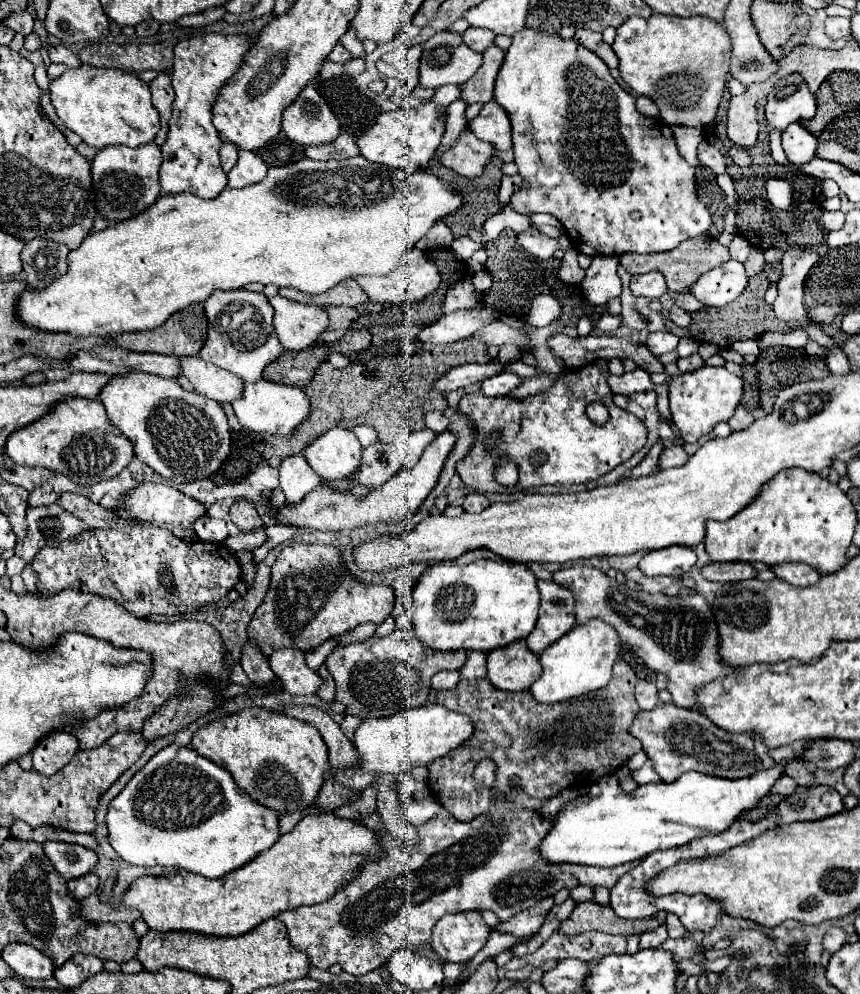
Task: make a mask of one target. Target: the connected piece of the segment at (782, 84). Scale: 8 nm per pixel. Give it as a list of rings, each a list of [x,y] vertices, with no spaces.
[[[791,74],[779,80],[775,90],[767,96],[765,116],[769,126],[785,130],[789,124],[797,120],[813,118],[815,110],[817,110],[815,94],[809,92],[803,78]]]

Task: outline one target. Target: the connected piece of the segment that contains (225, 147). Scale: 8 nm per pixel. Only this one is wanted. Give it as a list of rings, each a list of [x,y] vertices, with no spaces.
[[[223,142],[219,154],[221,154],[223,172],[229,172],[235,166],[235,162],[237,162],[237,148],[233,144],[229,144],[229,142]]]

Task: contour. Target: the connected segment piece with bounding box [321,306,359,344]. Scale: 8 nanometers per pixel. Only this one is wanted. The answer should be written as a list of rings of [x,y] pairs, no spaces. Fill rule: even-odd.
[[[331,306],[325,310],[329,314],[329,326],[327,326],[325,334],[321,336],[321,340],[331,344],[331,342],[337,342],[339,338],[345,336],[345,332],[351,328],[351,324],[355,322],[355,318],[359,314],[355,308],[349,308],[349,306]]]

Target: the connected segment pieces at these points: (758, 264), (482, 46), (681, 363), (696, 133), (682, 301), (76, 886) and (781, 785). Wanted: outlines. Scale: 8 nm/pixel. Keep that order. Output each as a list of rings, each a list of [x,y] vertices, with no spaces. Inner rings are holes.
[[[753,250],[753,252],[749,254],[747,262],[745,262],[745,272],[747,272],[747,276],[751,278],[751,276],[755,276],[757,272],[761,272],[761,270],[763,270],[763,266],[765,266],[763,252],[761,252],[761,250]]]
[[[469,28],[467,32],[463,32],[463,42],[477,50],[477,52],[485,52],[487,46],[491,46],[495,40],[495,34],[487,28]]]
[[[691,354],[691,356],[687,356],[687,358],[679,358],[679,360],[677,360],[677,366],[679,366],[681,372],[693,372],[693,370],[701,368],[703,364],[705,364],[705,362],[703,362],[703,358],[701,358],[699,354]]]
[[[673,128],[675,142],[679,146],[679,152],[691,166],[703,166],[697,158],[697,146],[703,140],[703,134],[699,128]]]
[[[681,292],[679,296],[677,296],[677,306],[679,308],[683,308],[685,312],[697,312],[697,310],[701,310],[703,308],[703,304],[699,302],[699,300],[695,300],[689,292]]]
[[[93,872],[87,874],[87,876],[81,876],[81,878],[75,878],[75,880],[67,882],[67,888],[75,896],[75,900],[87,898],[91,892],[95,892],[97,886],[99,886],[99,876],[95,876]]]
[[[783,774],[783,776],[777,780],[777,784],[773,786],[771,792],[779,792],[779,794],[783,794],[783,796],[789,796],[789,794],[795,794],[795,790],[797,790],[797,782],[795,782],[791,776]]]

